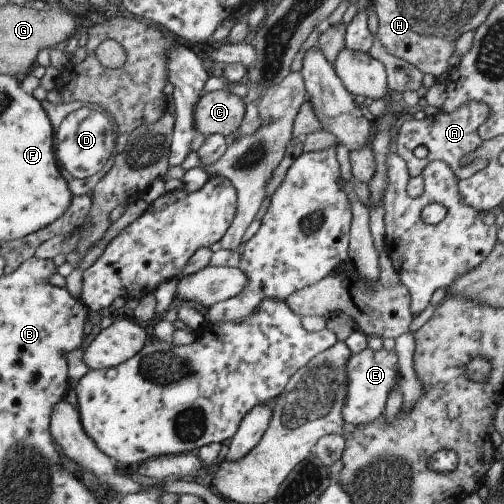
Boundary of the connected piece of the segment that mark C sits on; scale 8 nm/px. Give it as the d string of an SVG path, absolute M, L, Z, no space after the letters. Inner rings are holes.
M229 91L207 92L195 106L195 127L201 134L230 136L238 132L245 114L246 108L241 98Z

